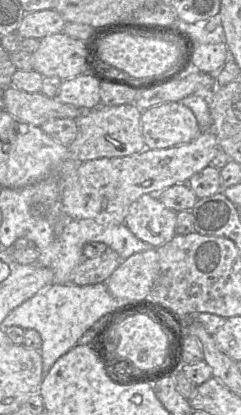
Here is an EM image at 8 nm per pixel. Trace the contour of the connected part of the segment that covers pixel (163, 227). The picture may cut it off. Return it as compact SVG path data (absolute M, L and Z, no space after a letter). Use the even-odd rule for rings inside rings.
M143 194L130 205L124 223L137 238L158 248L176 235L177 213L166 207L156 195Z

